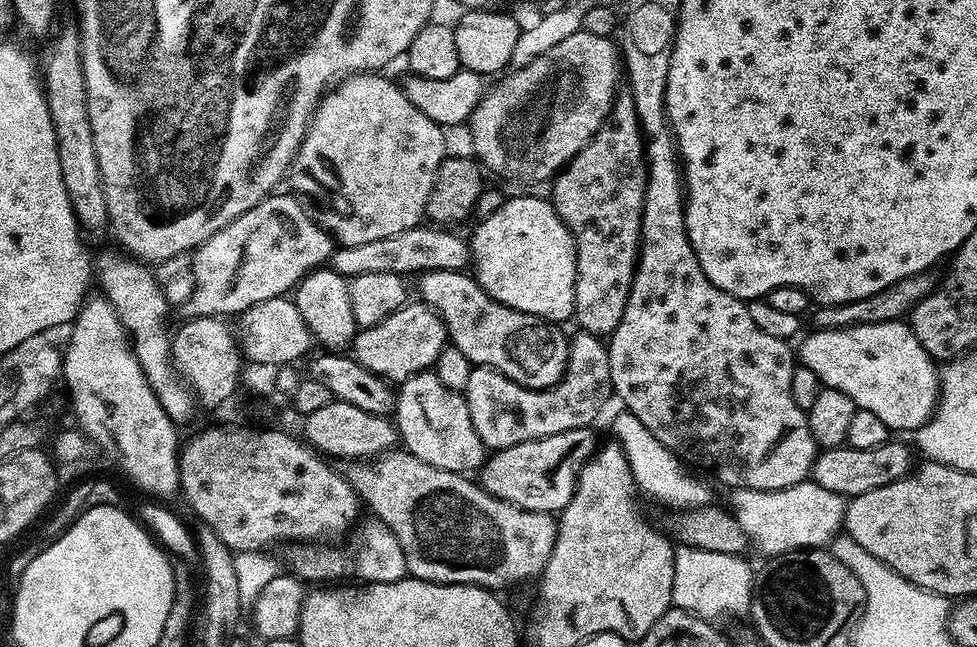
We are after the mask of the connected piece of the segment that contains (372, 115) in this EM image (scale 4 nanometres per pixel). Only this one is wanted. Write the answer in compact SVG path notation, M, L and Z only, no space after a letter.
M375 71L358 72L356 75L345 76L323 97L317 105L311 120L308 123L308 132L304 136L304 141L300 143L300 148L296 151L296 158L292 162L290 169L290 181L297 193L308 196L320 196L325 192L328 197L324 204L332 208L329 212L324 212L318 216L318 222L327 232L332 233L332 239L340 246L362 246L362 242L374 242L377 238L390 238L390 234L402 234L402 230L410 230L413 226L421 223L425 219L424 207L430 198L430 190L434 186L434 178L438 174L438 166L446 158L444 152L444 132L445 129L439 124L435 124L410 98L406 98L403 87L399 83L387 80L384 74L377 74Z

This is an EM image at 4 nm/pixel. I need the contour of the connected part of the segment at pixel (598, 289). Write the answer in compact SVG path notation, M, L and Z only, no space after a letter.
M624 90L612 101L612 109L609 110L608 116L602 122L602 126L594 134L594 138L569 164L565 164L564 167L556 173L550 184L550 187L552 187L550 199L554 210L558 214L558 218L562 218L562 222L568 227L576 243L576 285L574 286L574 306L576 307L576 311L574 313L574 320L575 323L580 323L579 327L583 329L583 331L601 338L611 337L612 331L616 329L618 322L622 318L622 314L626 310L626 298L630 298L630 286L634 282L636 263L640 257L640 227L642 226L644 191L646 190L647 181L648 162L644 158L644 132L641 130L640 123L638 122L638 110L634 110L634 98L630 91Z

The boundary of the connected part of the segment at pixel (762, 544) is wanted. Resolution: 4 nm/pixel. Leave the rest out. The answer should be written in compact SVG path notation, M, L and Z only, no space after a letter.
M810 478L786 490L750 490L749 488L731 489L732 504L730 511L738 518L738 526L746 532L746 538L753 549L761 552L761 557L785 556L787 552L803 552L805 548L824 548L831 545L844 527L845 497L834 494L834 490L825 490Z

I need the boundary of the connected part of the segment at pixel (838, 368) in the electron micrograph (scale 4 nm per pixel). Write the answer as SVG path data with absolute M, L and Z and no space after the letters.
M904 320L859 324L853 328L821 328L809 333L800 344L800 352L798 348L798 360L818 374L823 387L846 394L846 398L853 400L857 408L870 410L870 414L882 418L882 422L886 422L893 433L915 433L932 417L940 394L938 364L924 349L922 342L914 338L912 329Z

